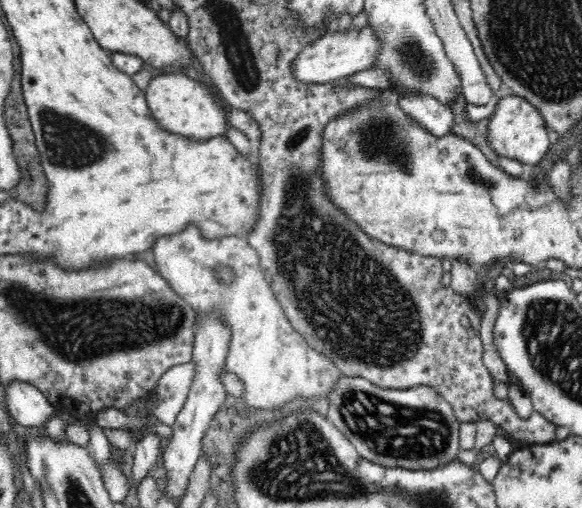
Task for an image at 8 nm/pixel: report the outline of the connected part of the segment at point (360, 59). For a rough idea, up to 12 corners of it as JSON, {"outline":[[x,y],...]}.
{"outline":[[330,31],[291,62],[293,79],[329,83],[369,69],[379,41]]}

